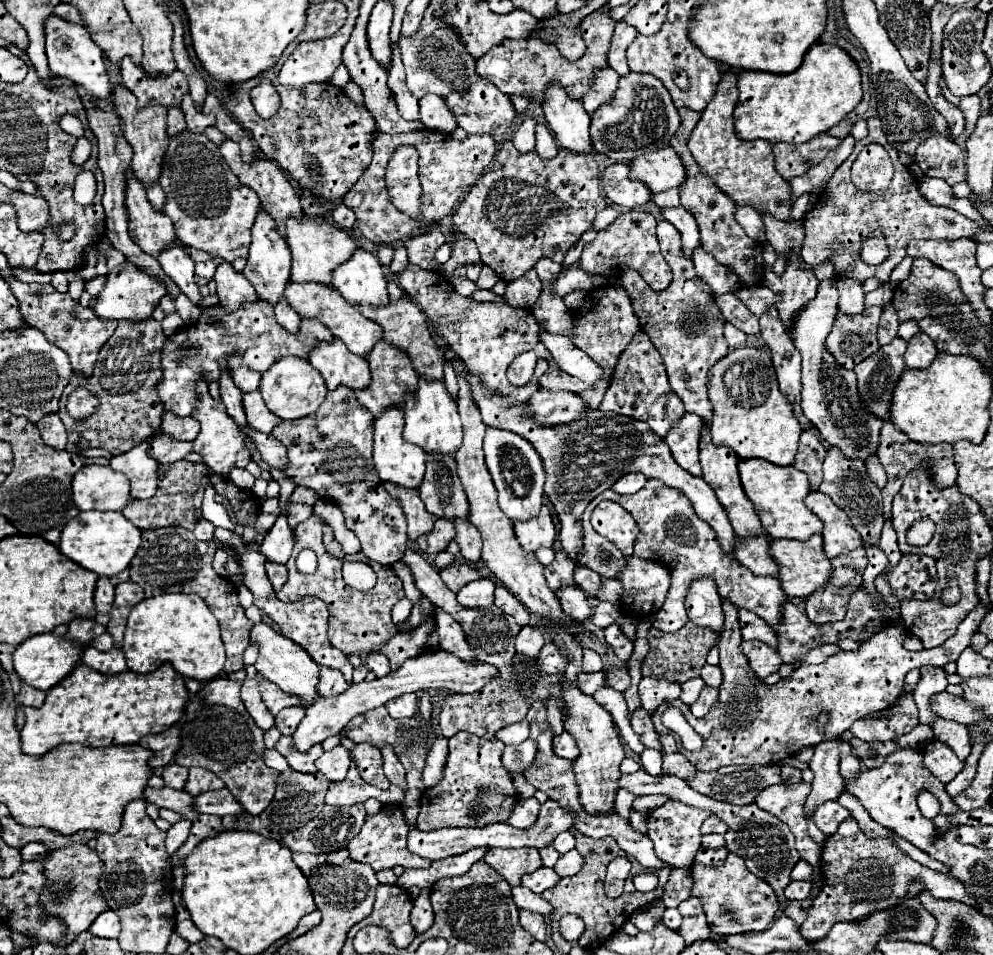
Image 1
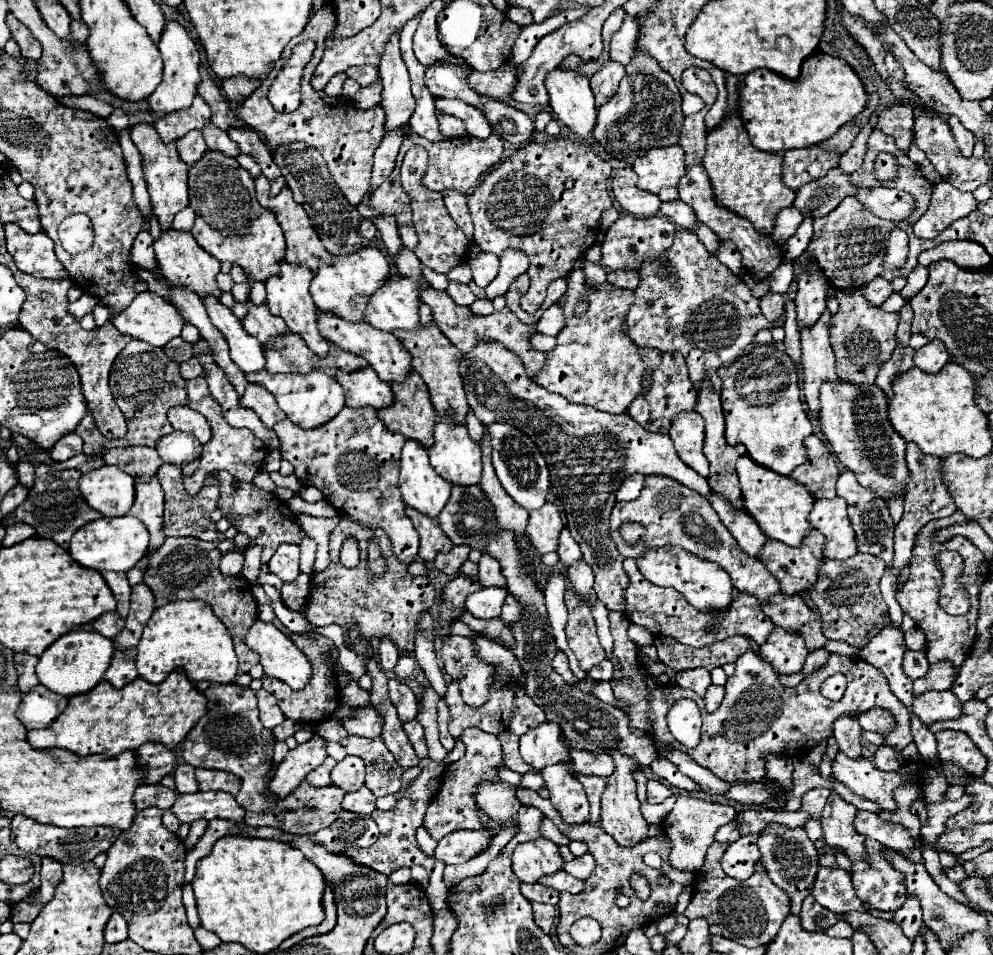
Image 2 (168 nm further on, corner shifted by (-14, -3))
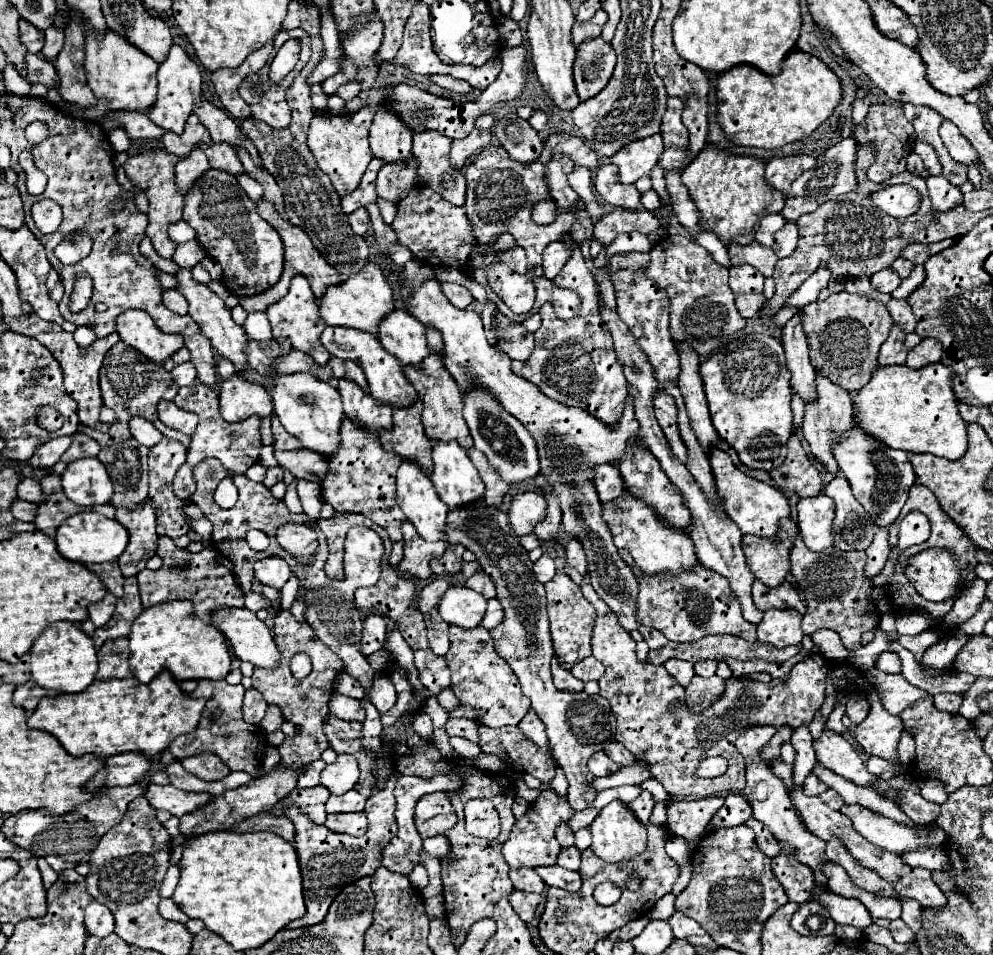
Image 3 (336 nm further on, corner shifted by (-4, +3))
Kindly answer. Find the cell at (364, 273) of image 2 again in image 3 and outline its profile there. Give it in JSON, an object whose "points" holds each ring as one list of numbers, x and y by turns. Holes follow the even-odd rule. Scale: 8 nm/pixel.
{"points":[[367,261,365,267,359,273,351,275,349,279,345,279,337,285,329,285,323,293,323,297,319,299,319,315,323,317,323,321,327,325,353,327,353,329,361,329,361,331,369,331,369,333,377,333,377,321,385,313,389,313,389,309,395,309,393,289,389,287,385,275,373,261]]}

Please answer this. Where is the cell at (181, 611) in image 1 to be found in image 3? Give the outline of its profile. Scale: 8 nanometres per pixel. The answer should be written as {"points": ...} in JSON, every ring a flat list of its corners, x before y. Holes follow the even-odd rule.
{"points":[[169,601,143,609,143,613,131,625,129,651,131,673,141,683,149,683,165,669,171,671,177,681,225,679,225,675,231,671,231,657,221,631,205,625,195,615,191,601]]}

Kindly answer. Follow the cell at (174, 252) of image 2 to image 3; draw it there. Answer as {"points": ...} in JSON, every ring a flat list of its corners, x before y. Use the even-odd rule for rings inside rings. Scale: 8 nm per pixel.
{"points":[[179,267,179,271,173,275,177,279,177,289,187,301,189,301,189,315,199,323,201,331,209,337,213,349,223,355,225,359,233,361,235,369,237,371,243,371,247,367,247,357,245,357,245,341,247,341,247,335,243,331,241,325,237,325,233,319,231,319,231,311,225,307,223,299,217,297,205,283,197,281,193,275,191,275,191,269,185,269,185,267]]}

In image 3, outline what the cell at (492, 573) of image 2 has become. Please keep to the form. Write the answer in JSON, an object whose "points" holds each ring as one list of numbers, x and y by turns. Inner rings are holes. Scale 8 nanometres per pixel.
{"points":[[477,571,473,577,469,577,469,579,465,581,465,585,467,585,469,589,479,591,479,593,481,593,481,595,485,595,487,599,495,597,495,585,493,585,491,577,489,577,489,575,485,575,483,571,481,571,481,573]]}

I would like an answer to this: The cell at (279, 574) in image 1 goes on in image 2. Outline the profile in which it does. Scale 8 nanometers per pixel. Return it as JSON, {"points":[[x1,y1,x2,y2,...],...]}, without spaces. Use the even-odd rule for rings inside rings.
{"points":[[303,573,293,583,283,583,283,587,281,587,283,605,291,607,291,611,299,611,305,605,309,585,311,585,311,577,303,575]]}

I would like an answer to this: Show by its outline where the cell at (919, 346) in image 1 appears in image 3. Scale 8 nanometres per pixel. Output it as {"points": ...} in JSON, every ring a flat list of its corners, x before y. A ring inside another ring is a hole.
{"points":[[923,339,907,353,907,365,913,369,937,363,939,359,941,359,941,343,937,339]]}

